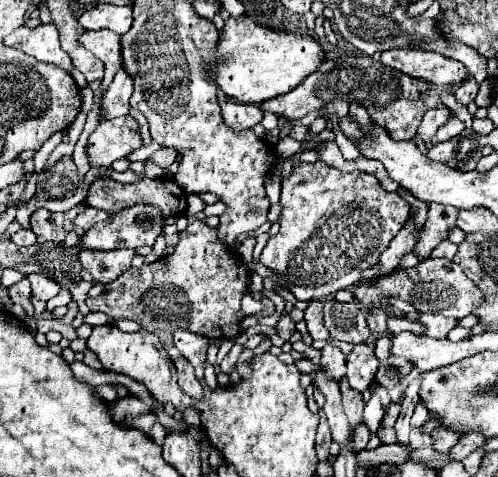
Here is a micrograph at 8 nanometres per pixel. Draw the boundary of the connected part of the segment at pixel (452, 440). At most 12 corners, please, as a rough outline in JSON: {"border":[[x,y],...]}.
{"border":[[439,427],[431,431],[433,449],[447,453],[461,435]]}

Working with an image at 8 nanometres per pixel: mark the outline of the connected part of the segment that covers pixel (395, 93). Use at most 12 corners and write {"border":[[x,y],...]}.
{"border":[[369,55],[327,59],[261,109],[301,119],[361,103],[395,141],[415,137],[445,87]]}

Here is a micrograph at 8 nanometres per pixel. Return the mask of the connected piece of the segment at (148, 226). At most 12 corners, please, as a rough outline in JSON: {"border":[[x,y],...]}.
{"border":[[133,205],[93,225],[83,249],[153,245],[163,233],[161,209],[143,219]]}

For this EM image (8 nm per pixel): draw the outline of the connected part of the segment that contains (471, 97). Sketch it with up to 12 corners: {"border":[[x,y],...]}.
{"border":[[473,77],[455,89],[463,107],[475,101],[479,83]]}

